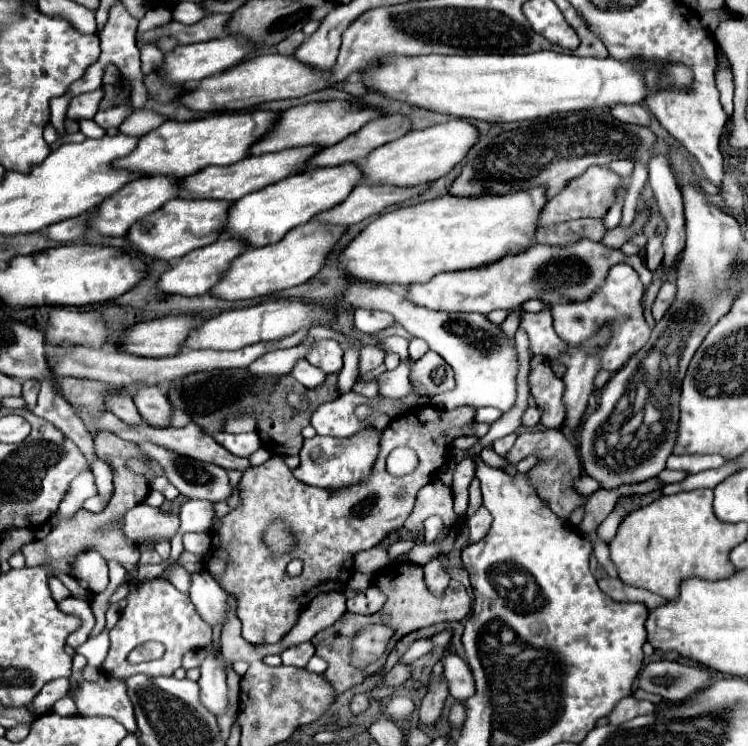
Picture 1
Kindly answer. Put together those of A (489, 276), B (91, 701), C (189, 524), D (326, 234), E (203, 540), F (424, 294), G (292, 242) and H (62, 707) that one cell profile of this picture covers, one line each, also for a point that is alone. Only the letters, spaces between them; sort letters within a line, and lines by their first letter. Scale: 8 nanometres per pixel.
A F
B
C
D G
E
H

